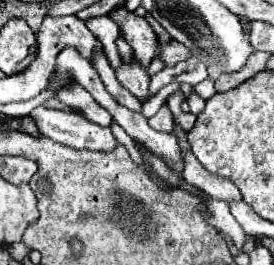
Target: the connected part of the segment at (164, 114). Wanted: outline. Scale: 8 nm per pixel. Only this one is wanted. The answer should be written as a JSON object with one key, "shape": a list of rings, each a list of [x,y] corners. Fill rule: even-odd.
{"shape":[[[163,103],[161,109],[149,119],[149,125],[151,125],[153,129],[157,129],[157,131],[165,131],[165,133],[171,133],[171,131],[173,131],[175,121],[173,121],[173,115],[171,115],[167,103]]]}

